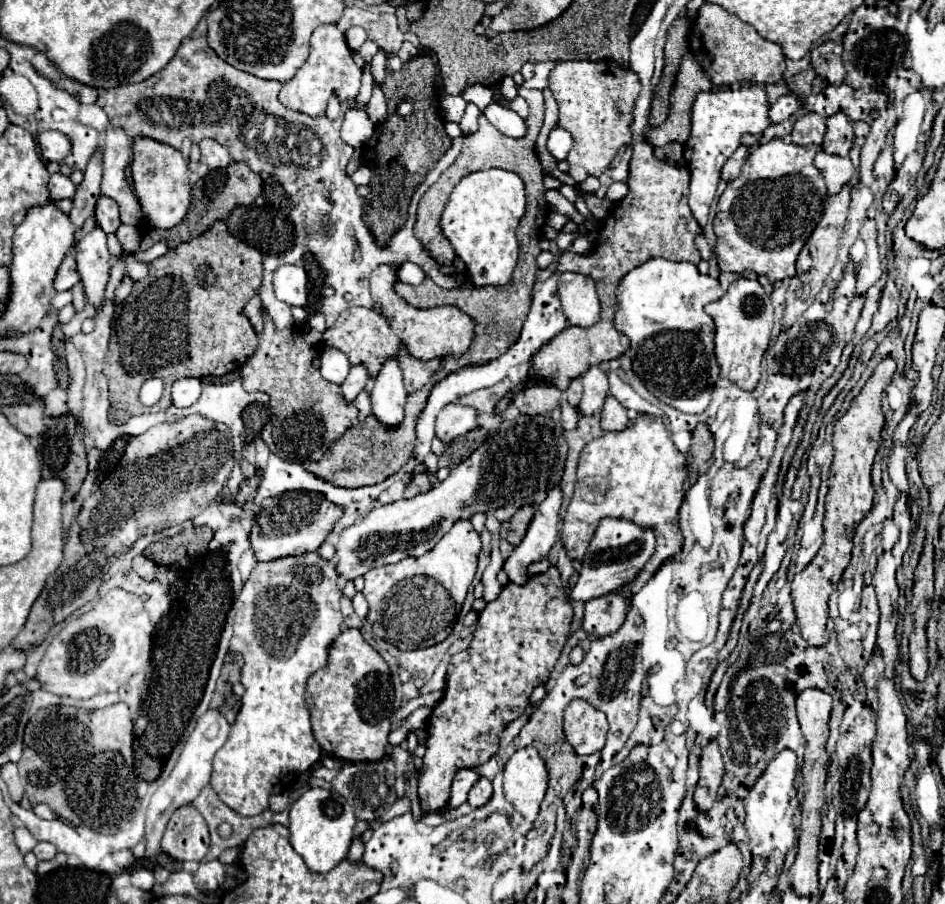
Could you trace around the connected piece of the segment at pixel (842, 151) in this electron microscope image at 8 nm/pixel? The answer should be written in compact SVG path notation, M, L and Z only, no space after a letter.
M836 113L826 119L826 135L822 143L822 151L848 157L848 151L854 143L854 129L852 121L844 113Z

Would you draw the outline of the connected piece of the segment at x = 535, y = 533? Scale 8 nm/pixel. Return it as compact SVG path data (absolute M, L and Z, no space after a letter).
M554 487L548 491L544 503L536 507L534 519L528 527L522 543L512 551L512 555L504 561L504 571L508 573L512 583L524 585L528 581L526 567L534 561L540 561L552 549L558 537L558 513L562 505L562 489Z

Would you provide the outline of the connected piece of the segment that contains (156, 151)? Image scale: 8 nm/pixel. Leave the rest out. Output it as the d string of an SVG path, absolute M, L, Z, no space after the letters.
M136 137L132 151L134 151L134 161L132 161L134 191L136 197L140 199L144 217L156 229L172 229L184 219L190 205L188 163L184 161L182 153L172 145L148 137Z

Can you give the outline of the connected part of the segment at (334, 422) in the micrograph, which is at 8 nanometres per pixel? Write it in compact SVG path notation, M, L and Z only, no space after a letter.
M270 319L264 321L264 329L258 335L258 347L240 369L244 389L270 395L274 413L272 435L278 457L286 461L318 461L328 451L330 443L352 425L352 419L358 417L358 409L354 403L344 401L338 385L324 381L320 375L318 347L308 347L302 337L296 339L296 327L278 331Z

